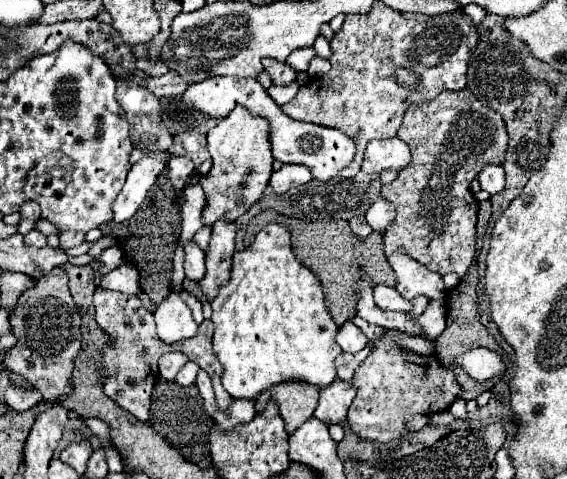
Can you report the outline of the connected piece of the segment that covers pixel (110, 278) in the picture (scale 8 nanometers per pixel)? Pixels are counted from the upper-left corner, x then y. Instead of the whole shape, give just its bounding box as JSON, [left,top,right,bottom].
[98,264,150,306]

